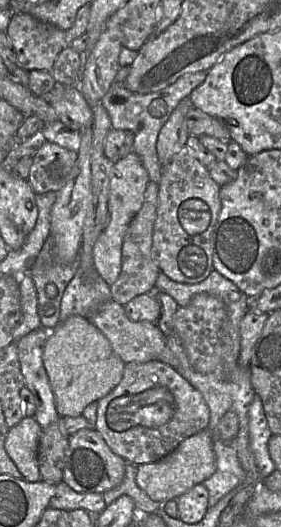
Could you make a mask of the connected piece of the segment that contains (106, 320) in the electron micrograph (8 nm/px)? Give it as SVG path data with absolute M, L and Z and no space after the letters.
M113 299L101 304L89 321L104 334L113 351L124 363L156 360L177 369L178 358L169 348L157 323L132 321L127 317L123 306Z

